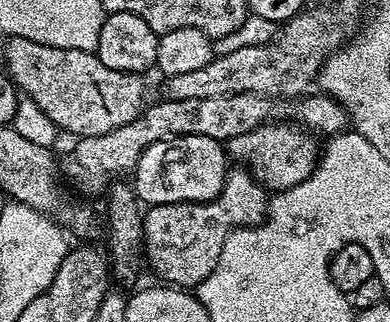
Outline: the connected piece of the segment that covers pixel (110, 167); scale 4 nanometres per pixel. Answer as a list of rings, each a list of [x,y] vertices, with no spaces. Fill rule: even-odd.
[[[221,94],[219,98],[178,98],[170,100],[161,98],[157,104],[149,103],[141,116],[126,126],[120,126],[118,130],[110,130],[110,134],[101,136],[86,136],[75,141],[72,153],[63,157],[62,172],[74,183],[80,184],[80,188],[90,195],[96,196],[105,191],[117,178],[123,177],[123,172],[131,173],[147,148],[154,142],[172,140],[175,136],[201,136],[202,138],[214,138],[221,142],[227,142],[230,138],[238,138],[238,134],[246,134],[258,126],[269,123],[272,116],[273,101],[267,96],[258,94]]]

